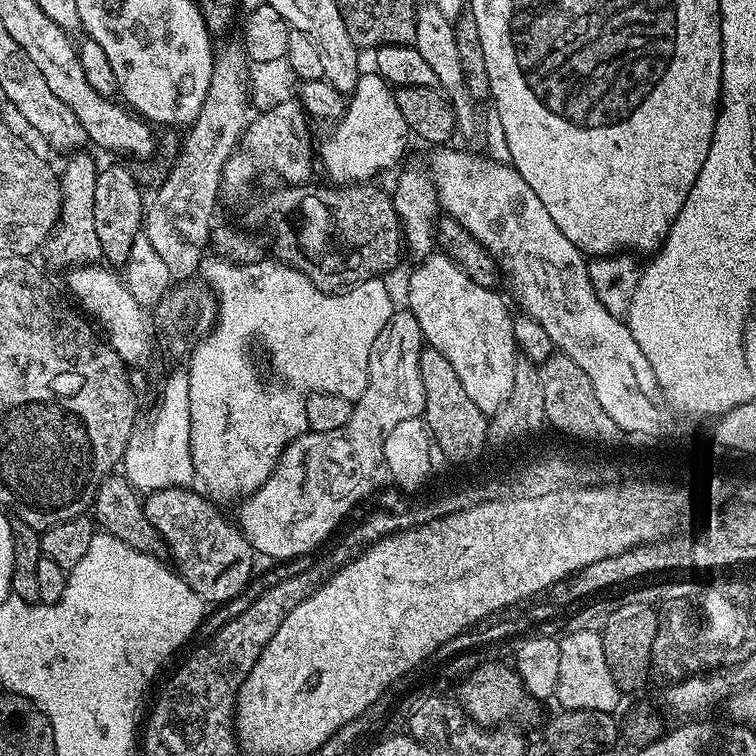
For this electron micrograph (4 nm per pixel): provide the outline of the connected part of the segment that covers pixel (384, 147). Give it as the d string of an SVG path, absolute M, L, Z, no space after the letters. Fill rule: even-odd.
M375 70L365 71L357 82L357 88L347 97L347 108L342 117L344 132L352 144L339 144L328 140L319 145L318 160L324 163L324 172L331 183L344 186L349 182L368 182L379 172L392 168L404 156L404 147L410 141L406 118L398 108L393 85Z

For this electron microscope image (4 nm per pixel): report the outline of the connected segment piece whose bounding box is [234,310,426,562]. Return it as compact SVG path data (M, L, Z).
M407 310L393 311L391 318L382 326L374 346L370 346L370 366L368 367L368 388L352 405L350 422L338 430L329 432L307 431L299 436L281 454L270 478L262 482L256 492L247 493L239 501L240 509L234 515L244 537L250 542L253 553L269 556L272 562L291 562L307 557L340 523L344 515L359 500L364 500L383 480L386 480L384 467L384 447L386 438L398 422L406 418L420 418L424 414L426 390L422 386L422 374L418 374L418 358L426 346L418 318Z

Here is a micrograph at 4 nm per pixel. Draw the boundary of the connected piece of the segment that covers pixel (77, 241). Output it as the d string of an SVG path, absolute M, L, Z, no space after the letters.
M77 150L67 157L64 169L59 169L58 175L62 186L62 210L60 220L54 226L54 230L48 236L48 241L42 249L43 263L49 269L64 268L71 270L77 266L96 266L102 260L102 242L98 242L98 229L94 227L94 190L96 189L96 174L98 163L92 156L87 156L87 151Z

